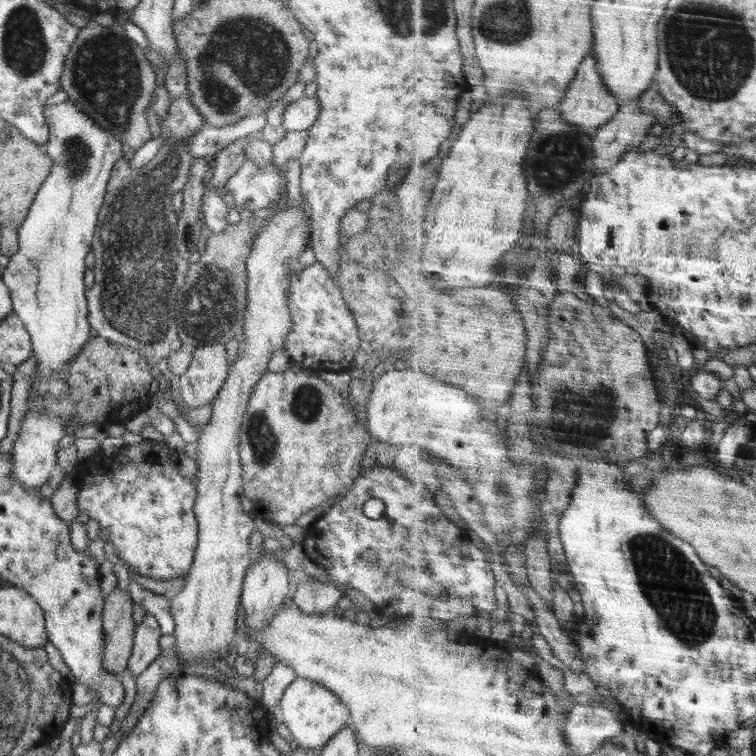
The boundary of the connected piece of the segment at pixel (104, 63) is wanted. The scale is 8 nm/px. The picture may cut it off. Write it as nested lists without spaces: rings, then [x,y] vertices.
[[[86,18],[88,24],[79,29],[75,43],[66,55],[62,76],[60,77],[60,97],[77,102],[77,106],[86,112],[104,130],[111,132],[120,142],[130,149],[138,150],[147,140],[152,138],[146,119],[146,108],[151,104],[156,89],[156,72],[150,61],[144,58],[142,48],[126,35],[115,34],[111,27],[102,26],[94,20]]]

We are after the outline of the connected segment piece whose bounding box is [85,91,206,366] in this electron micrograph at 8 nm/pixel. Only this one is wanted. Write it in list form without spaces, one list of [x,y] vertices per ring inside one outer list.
[[[187,91],[186,95],[182,95],[180,98],[171,101],[167,114],[165,116],[160,116],[159,126],[161,128],[160,137],[164,137],[163,145],[160,147],[160,150],[156,153],[156,156],[142,169],[130,169],[126,167],[126,161],[124,158],[119,158],[113,166],[109,181],[107,182],[107,191],[104,197],[104,202],[100,207],[97,230],[94,233],[94,238],[91,242],[91,251],[94,253],[95,266],[92,271],[92,287],[88,288],[88,291],[85,292],[87,296],[87,310],[88,310],[88,323],[91,328],[98,332],[98,336],[106,339],[108,342],[114,342],[120,346],[126,346],[134,352],[138,352],[140,356],[146,358],[147,362],[150,365],[157,365],[162,359],[170,357],[174,352],[178,352],[182,349],[182,342],[178,337],[177,326],[175,322],[175,306],[176,306],[176,297],[180,288],[184,286],[186,278],[186,271],[190,262],[186,258],[182,258],[178,254],[176,245],[175,245],[175,230],[176,223],[178,222],[178,217],[174,207],[172,207],[172,197],[176,192],[182,190],[185,187],[185,184],[189,181],[189,174],[191,169],[191,164],[193,163],[193,156],[190,154],[190,151],[187,149],[187,142],[189,138],[204,124],[206,123],[204,117],[194,108],[194,105],[191,104],[189,99],[189,92]]]

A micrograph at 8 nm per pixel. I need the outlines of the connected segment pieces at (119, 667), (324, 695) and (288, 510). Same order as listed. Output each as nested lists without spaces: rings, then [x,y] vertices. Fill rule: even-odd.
[[[115,587],[108,594],[101,614],[105,671],[119,676],[126,668],[133,649],[135,623],[132,619],[133,601],[129,593]]]
[[[296,677],[279,703],[283,722],[300,747],[320,750],[340,729],[351,724],[348,707],[325,686],[307,678]]]
[[[289,368],[281,373],[274,373],[267,370],[259,378],[256,386],[251,391],[250,400],[248,401],[244,417],[242,417],[242,427],[240,427],[239,433],[239,455],[243,466],[243,494],[248,500],[253,501],[254,506],[258,510],[262,510],[264,518],[270,520],[272,525],[298,524],[301,516],[309,510],[320,506],[323,502],[331,498],[336,498],[342,493],[346,494],[346,490],[353,485],[355,478],[361,473],[363,453],[366,452],[367,446],[374,438],[368,433],[368,426],[366,424],[359,424],[357,422],[357,413],[356,411],[352,411],[349,403],[350,399],[352,399],[352,396],[344,398],[328,381],[324,381],[320,377],[305,374],[304,370],[292,370]]]

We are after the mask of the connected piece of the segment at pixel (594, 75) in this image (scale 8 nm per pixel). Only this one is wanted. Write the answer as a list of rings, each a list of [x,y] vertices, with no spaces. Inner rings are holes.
[[[594,51],[589,54],[582,63],[578,76],[570,88],[562,104],[560,111],[567,122],[579,126],[583,132],[595,135],[599,129],[608,124],[621,109],[621,103],[616,94],[610,91],[610,86],[601,75],[600,62],[597,62],[597,55]]]

